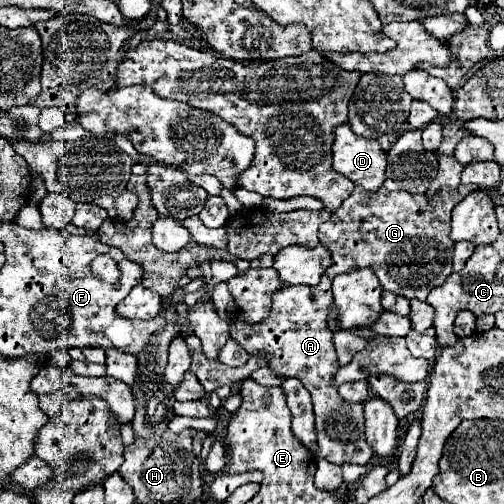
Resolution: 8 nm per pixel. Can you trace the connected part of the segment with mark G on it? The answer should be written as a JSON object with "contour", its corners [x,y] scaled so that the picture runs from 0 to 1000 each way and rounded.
{"contour":[[[911,365],[911,377],[875,377],[871,385],[863,385],[863,393],[847,393],[847,385],[772,381],[768,373],[728,381],[716,369],[704,369],[696,389],[657,425],[649,440],[641,440],[641,448],[633,448],[633,480],[657,500],[657,528],[645,536],[645,548],[661,556],[665,548],[700,540],[708,532],[736,532],[752,552],[760,575],[812,595],[843,595],[847,583],[863,567],[875,567],[899,540],[903,480],[891,472],[895,417],[927,381],[935,381],[935,373]]]}

